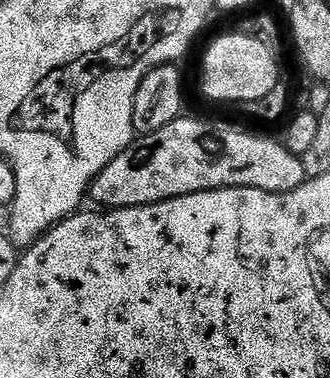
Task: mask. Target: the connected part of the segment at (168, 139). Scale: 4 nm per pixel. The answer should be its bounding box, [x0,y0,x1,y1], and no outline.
[88,120,308,210]

